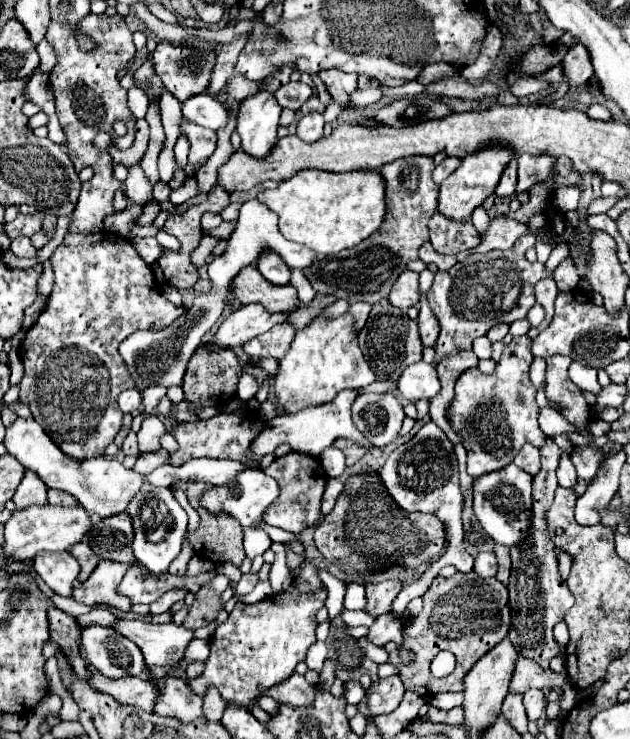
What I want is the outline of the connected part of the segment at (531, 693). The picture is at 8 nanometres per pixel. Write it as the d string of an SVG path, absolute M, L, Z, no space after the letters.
M539 688L527 690L527 692L523 694L523 704L525 704L525 708L527 708L529 720L539 720L541 714L543 714L543 710L545 710L545 704L547 704L543 690L539 690Z

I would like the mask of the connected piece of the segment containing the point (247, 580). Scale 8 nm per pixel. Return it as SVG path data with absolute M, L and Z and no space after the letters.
M249 572L249 574L243 574L241 576L241 580L235 584L235 594L249 594L253 588L255 588L255 584L259 582L259 578L257 578L257 574L255 572Z

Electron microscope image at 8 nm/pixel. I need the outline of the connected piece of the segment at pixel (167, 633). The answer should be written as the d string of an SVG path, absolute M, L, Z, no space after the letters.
M121 618L111 624L113 630L119 630L125 638L135 642L147 664L175 664L183 658L185 646L193 638L193 632L175 626L173 622L169 624L153 624L153 622L143 622L143 620L129 620Z

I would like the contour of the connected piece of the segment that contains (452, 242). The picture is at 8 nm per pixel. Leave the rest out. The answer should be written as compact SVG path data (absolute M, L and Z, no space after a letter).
M435 214L431 218L429 234L431 234L431 244L439 254L457 254L481 242L471 222L453 222L443 218L441 214Z

